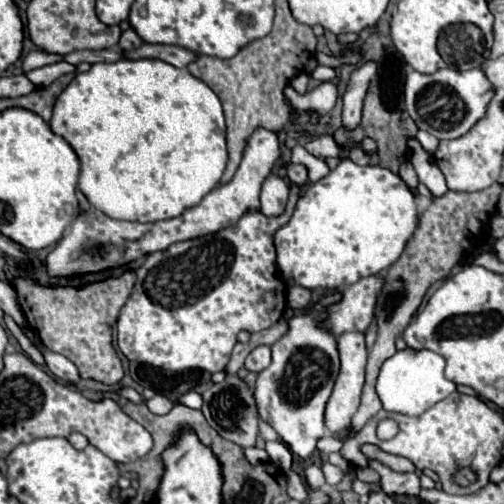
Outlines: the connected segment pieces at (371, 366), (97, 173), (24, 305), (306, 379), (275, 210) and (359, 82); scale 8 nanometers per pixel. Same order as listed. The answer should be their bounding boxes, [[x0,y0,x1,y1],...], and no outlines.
[[352,183,502,433],[50,59,228,223],[12,269,136,385],[254,291,342,459],[260,173,288,217],[342,63,376,131]]

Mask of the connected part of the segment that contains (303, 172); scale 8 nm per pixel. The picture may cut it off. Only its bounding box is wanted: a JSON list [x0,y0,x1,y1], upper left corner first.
[288,165,308,187]

